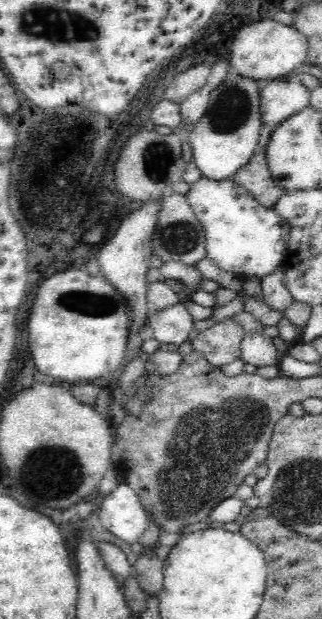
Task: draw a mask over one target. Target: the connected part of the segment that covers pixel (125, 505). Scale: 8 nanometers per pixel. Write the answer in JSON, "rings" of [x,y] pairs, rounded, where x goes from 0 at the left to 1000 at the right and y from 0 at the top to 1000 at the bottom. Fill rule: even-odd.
{"rings":[[[388,779],[320,805],[304,829],[311,845],[348,864],[413,879],[435,874],[460,850],[460,827],[425,795]]]}

